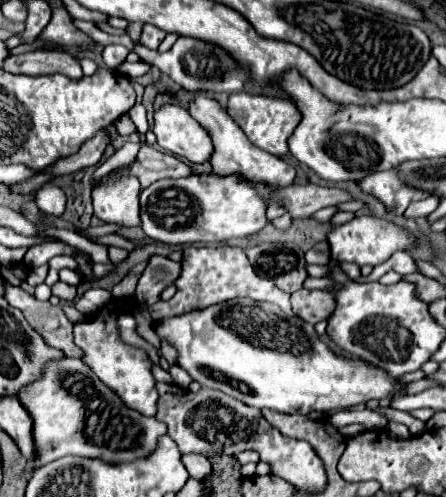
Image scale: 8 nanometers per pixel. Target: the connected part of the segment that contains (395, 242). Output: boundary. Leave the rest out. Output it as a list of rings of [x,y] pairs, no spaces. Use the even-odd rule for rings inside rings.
[[[355,216],[351,222],[335,226],[329,232],[329,246],[331,246],[331,256],[335,260],[341,262],[353,262],[357,266],[377,266],[381,262],[385,262],[393,252],[397,250],[407,250],[411,246],[411,236],[397,228],[393,222],[381,220],[381,218],[373,218],[373,216]]]

